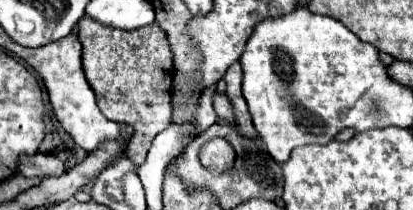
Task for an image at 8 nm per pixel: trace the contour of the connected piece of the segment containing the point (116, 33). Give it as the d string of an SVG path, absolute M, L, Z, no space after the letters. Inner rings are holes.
M83 17L79 21L79 41L83 45L83 71L91 89L95 91L97 105L107 119L129 123L135 133L127 143L125 155L139 167L145 161L147 149L157 133L169 127L171 123L171 81L173 81L173 51L169 49L169 41L165 31L153 23L133 31L121 31L113 27L105 27L93 23L93 19Z

